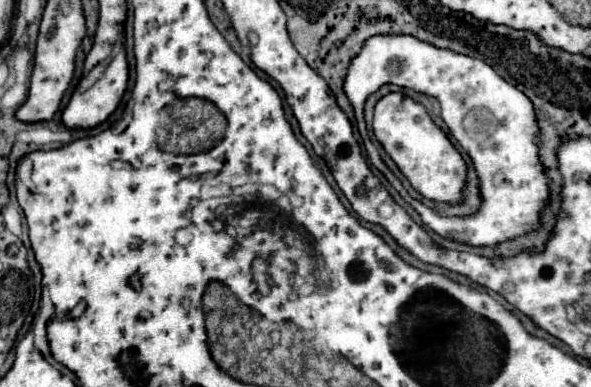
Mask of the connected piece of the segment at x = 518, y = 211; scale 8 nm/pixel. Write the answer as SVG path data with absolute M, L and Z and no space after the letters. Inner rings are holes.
M378 35L368 39L360 55L351 60L344 91L350 103L354 105L358 131L362 135L372 165L386 175L386 179L402 195L402 199L410 203L420 213L422 221L440 237L468 245L496 245L500 241L514 239L530 229L540 227L540 211L548 201L548 177L544 175L544 167L536 153L538 145L534 143L534 135L538 133L538 125L534 119L534 107L530 99L522 95L522 91L518 91L502 77L498 77L498 73L490 65L472 57L458 55L454 51L442 51L438 47L430 47L430 43L422 42L411 35ZM382 85L398 85L418 93L434 95L440 101L442 107L440 117L444 119L452 137L470 155L474 171L478 173L480 179L478 195L482 199L480 211L464 217L436 215L422 201L412 199L408 191L402 187L400 179L382 163L364 125L364 101L368 99L368 95L372 95L370 91L376 93ZM472 109L488 109L490 117L496 119L496 127L490 135L482 137L468 135L464 119Z

